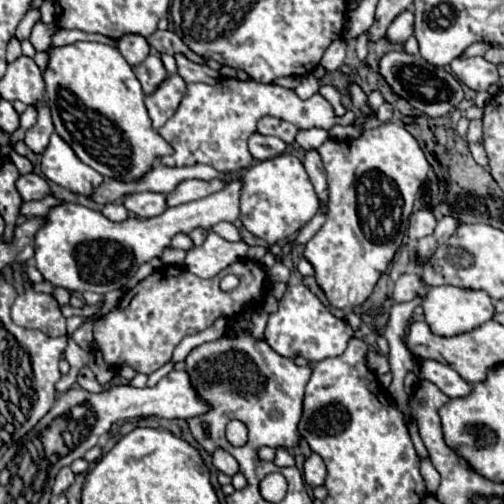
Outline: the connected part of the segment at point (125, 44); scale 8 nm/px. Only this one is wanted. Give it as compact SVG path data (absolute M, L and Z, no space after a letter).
M125 35L119 39L119 51L129 65L141 65L149 55L149 43L141 35Z

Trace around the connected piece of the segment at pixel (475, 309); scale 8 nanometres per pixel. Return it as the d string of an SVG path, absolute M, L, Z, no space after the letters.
M453 285L431 287L427 297L423 299L423 307L425 307L425 321L429 323L431 331L441 337L453 337L453 335L473 331L475 327L483 325L485 321L489 321L495 315L493 303L491 303L491 299L487 299L485 291L461 289L461 287L453 287Z

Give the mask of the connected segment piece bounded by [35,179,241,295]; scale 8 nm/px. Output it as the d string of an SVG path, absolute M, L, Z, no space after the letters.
M233 179L223 191L205 199L169 207L165 213L151 219L129 217L123 223L109 221L101 211L93 211L77 203L63 203L47 213L47 225L43 225L35 235L37 269L43 273L45 281L77 293L95 291L105 295L109 291L123 289L143 263L159 257L161 251L169 247L173 235L181 231L189 233L197 227L211 229L215 223L233 223L239 219L239 197L241 179Z

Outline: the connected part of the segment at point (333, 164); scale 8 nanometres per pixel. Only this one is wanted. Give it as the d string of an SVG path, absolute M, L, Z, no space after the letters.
M383 123L373 129L363 129L359 137L349 141L327 139L317 153L325 165L329 183L329 211L325 225L305 245L305 259L315 267L315 279L327 299L337 309L353 309L361 305L373 291L381 273L385 273L395 251L401 247L409 227L409 215L415 195L427 177L429 163L415 137L401 125Z

